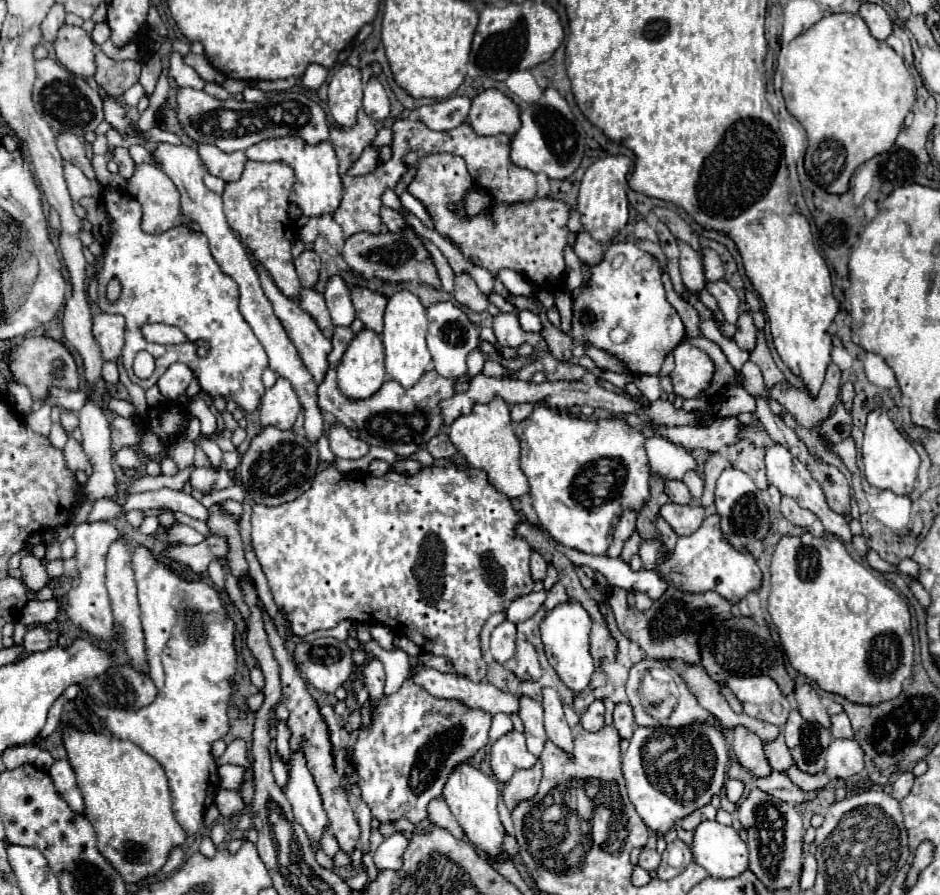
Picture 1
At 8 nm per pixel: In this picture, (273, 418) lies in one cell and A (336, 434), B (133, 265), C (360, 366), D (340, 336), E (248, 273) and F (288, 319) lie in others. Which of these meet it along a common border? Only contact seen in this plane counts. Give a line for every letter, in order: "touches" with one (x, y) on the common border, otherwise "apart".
A: apart
B: touches (260, 399)
C: apart
D: apart
E: touches (293, 389)
F: apart

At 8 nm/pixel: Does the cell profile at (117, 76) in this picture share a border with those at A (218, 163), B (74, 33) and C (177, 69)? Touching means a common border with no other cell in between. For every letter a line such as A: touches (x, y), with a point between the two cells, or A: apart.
A: apart
B: touches (94, 64)
C: apart

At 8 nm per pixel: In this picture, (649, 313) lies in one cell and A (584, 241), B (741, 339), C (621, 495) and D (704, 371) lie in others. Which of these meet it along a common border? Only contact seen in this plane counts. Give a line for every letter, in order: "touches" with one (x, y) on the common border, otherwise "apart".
A: touches (601, 260)
B: apart
C: apart
D: touches (677, 344)

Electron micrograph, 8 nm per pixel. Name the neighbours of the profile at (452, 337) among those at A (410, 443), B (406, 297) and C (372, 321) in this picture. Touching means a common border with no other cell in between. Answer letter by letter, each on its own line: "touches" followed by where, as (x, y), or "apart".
A: touches (444, 376)
B: touches (426, 342)
C: apart

